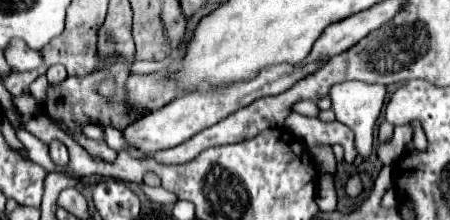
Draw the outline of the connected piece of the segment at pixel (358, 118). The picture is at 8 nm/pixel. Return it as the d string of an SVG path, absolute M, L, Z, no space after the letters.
M343 82L343 84L335 84L329 90L329 98L331 98L331 110L335 112L337 120L343 122L345 126L349 126L355 134L355 148L357 154L363 160L369 160L369 156L373 154L373 132L375 132L375 122L381 114L383 102L385 102L385 86L381 84L365 84L365 82Z

